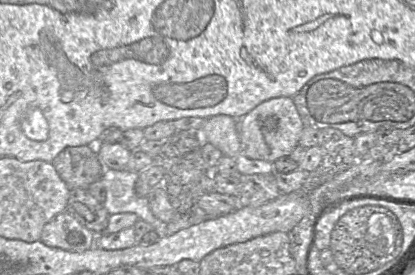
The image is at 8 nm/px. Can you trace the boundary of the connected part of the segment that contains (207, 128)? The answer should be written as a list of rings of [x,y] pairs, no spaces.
[[[215,115],[205,120],[201,128],[203,142],[217,147],[224,156],[240,154],[238,120],[228,115]]]

